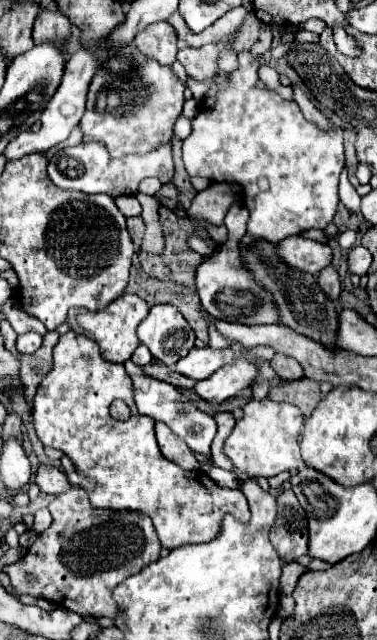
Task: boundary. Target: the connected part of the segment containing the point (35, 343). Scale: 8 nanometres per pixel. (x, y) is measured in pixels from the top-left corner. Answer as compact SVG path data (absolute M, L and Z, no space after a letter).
M24 333L24 335L18 335L18 341L16 341L16 349L18 353L22 355L32 355L40 349L42 345L42 337L38 333Z

